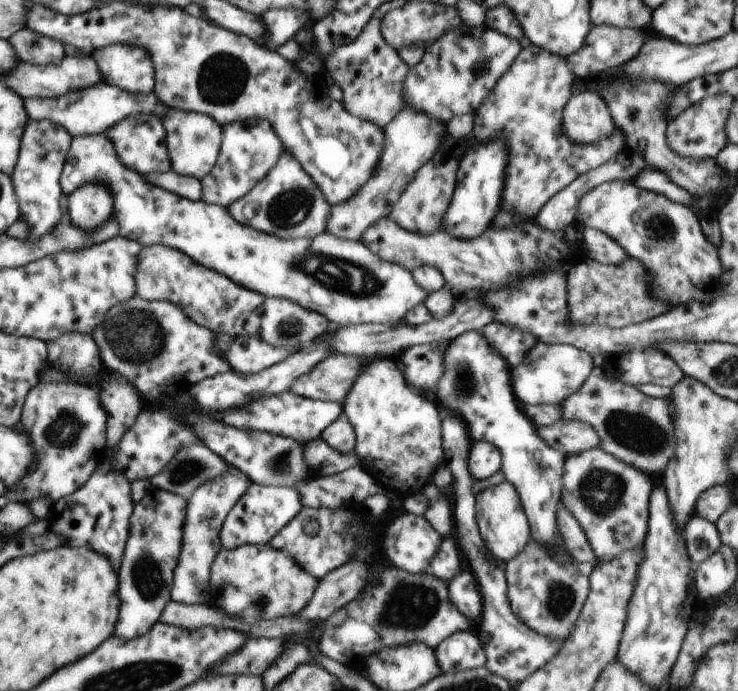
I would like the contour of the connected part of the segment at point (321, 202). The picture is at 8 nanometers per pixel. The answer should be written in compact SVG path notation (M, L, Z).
M285 151L270 172L256 186L227 208L232 218L260 232L281 239L314 238L326 230L331 205L320 187L310 178L304 167Z

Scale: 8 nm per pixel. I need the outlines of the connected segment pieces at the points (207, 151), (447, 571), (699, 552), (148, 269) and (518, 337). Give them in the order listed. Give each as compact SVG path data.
M169 108L168 114L162 116L166 131L168 156L171 170L182 176L191 176L202 180L216 164L222 142L222 126L208 114L182 109Z
M443 537L438 552L434 554L432 562L430 562L428 568L426 568L426 573L431 574L444 582L450 582L456 574L462 571L461 568L455 537Z
M696 516L688 520L684 528L684 538L686 538L688 554L694 566L704 562L708 556L716 554L718 548L722 546L720 533L715 523L704 520L704 518L696 518Z
M162 245L142 247L136 274L136 295L149 301L166 301L180 306L180 310L188 315L198 326L208 328L212 332L236 334L244 332L244 324L248 316L262 304L265 296L232 282L224 274L210 270L194 262L190 256L175 248Z
M494 322L487 324L481 332L492 348L498 348L506 356L506 362L511 368L518 366L524 356L538 343L536 336L530 332L518 332Z

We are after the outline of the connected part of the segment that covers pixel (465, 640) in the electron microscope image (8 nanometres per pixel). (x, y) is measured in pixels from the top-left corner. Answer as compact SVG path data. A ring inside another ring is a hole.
M476 631L458 632L439 642L436 647L436 658L442 674L448 674L450 670L468 670L484 666L484 650Z

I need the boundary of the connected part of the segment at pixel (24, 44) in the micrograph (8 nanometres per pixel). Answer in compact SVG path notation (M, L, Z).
M18 30L12 38L10 38L12 46L16 46L16 54L20 54L20 58L24 58L24 62L36 64L36 66L48 66L48 64L60 64L62 58L66 56L64 52L64 44L34 34L30 30Z

